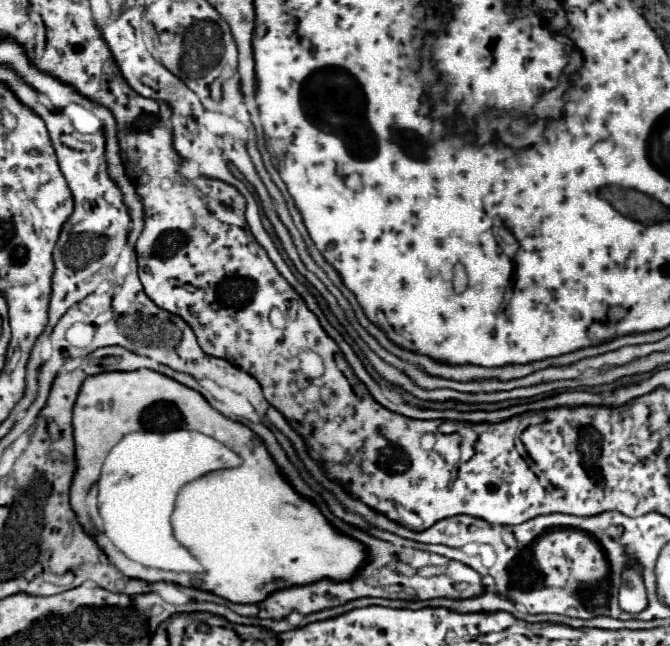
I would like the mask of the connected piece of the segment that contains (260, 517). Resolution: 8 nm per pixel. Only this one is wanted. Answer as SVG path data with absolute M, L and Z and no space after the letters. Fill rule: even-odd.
M134 370L134 372L104 372L96 374L84 380L82 390L78 394L78 400L74 404L74 440L76 440L76 460L78 468L72 480L70 490L70 504L76 512L80 524L84 530L96 538L98 546L104 550L104 554L110 558L110 562L128 578L138 578L146 582L174 582L180 586L192 586L200 590L208 590L220 598L226 598L234 604L252 604L252 602L264 602L272 590L282 590L284 586L306 586L308 582L320 582L320 578L352 578L356 574L356 566L364 562L364 546L356 542L356 538L348 538L346 534L336 534L332 526L328 526L328 520L320 512L320 508L300 496L286 476L280 472L278 464L270 456L268 448L256 436L248 426L234 422L220 412L216 412L202 394L196 390L164 376L154 370ZM168 430L196 430L202 432L236 454L244 458L244 464L240 468L228 468L222 470L222 478L212 478L212 474L206 474L204 478L198 478L190 484L186 484L176 502L176 510L172 514L171 522L176 539L204 566L204 574L180 574L180 572L166 572L166 570L154 570L148 566L142 566L138 562L132 562L126 558L102 532L102 518L98 514L98 490L96 482L104 464L104 458L108 456L108 450L120 442L130 432L168 432Z

